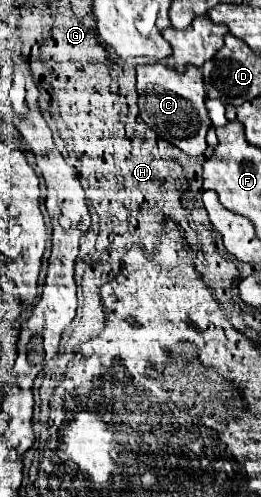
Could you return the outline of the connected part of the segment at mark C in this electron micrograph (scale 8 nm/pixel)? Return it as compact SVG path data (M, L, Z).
M162 63L138 65L138 107L140 117L154 129L160 137L166 137L174 147L186 155L202 155L206 151L206 133L210 129L210 117L204 107L206 89L202 81L202 71L198 67L188 67L186 73L178 73Z

